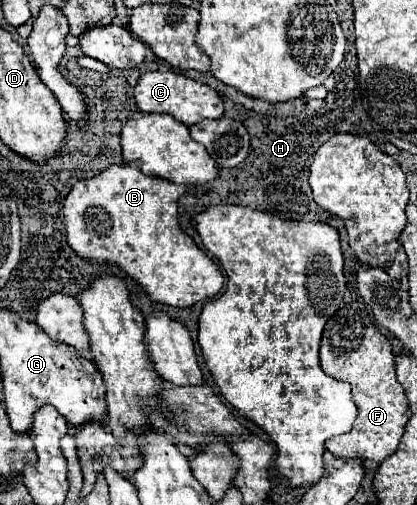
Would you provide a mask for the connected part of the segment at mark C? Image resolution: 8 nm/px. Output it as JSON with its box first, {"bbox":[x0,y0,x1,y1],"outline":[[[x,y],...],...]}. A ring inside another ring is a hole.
{"bbox":[135,71,225,125],"outline":[[[147,71],[139,77],[139,83],[135,85],[135,103],[145,113],[169,113],[177,121],[185,125],[195,125],[201,119],[219,119],[223,117],[225,105],[223,99],[215,89],[209,85],[195,81],[183,73],[175,71]]]}

